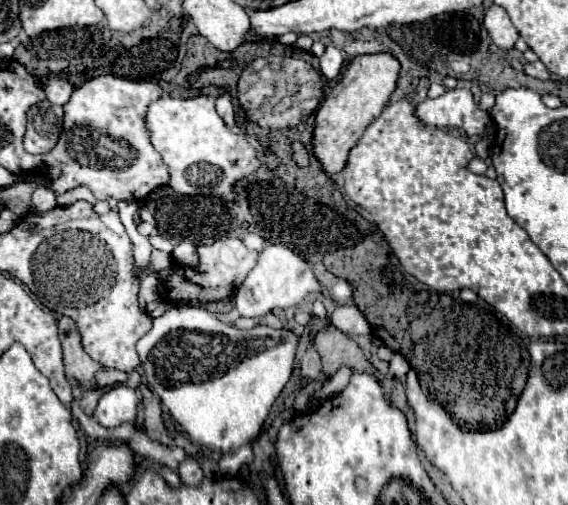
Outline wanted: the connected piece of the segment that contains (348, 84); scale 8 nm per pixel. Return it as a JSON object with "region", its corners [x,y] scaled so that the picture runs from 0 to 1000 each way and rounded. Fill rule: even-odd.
{"region":[[[687,101],[630,109],[616,121],[599,160],[581,176],[574,196],[563,204],[553,251],[553,303],[577,347],[599,343],[606,335],[616,295],[630,283],[644,251],[658,244],[673,216],[680,212],[687,188],[701,168],[701,149],[704,121]]]}

